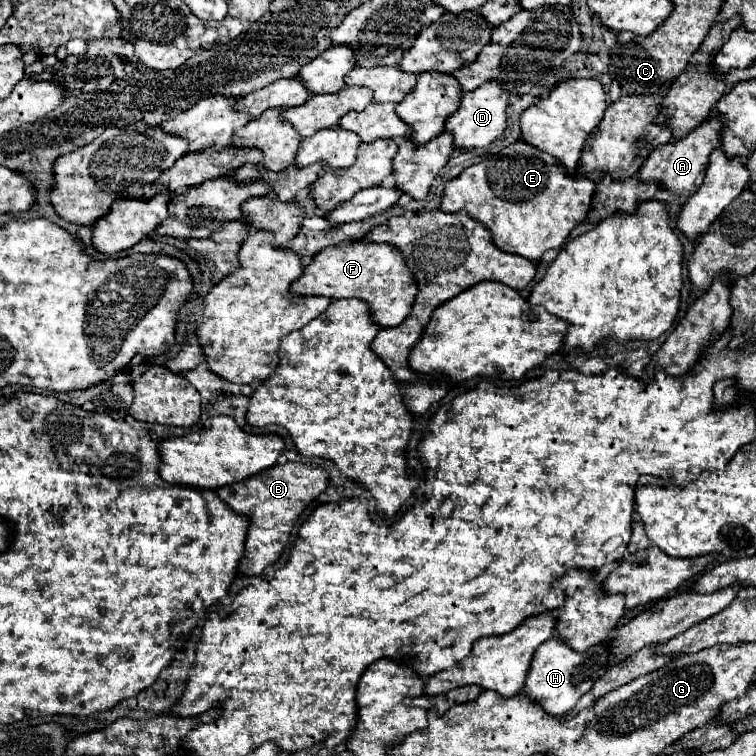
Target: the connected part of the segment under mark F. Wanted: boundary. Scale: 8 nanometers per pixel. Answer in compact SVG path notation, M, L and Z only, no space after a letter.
M366 239L344 241L334 247L326 247L314 255L304 275L292 283L294 295L326 295L332 299L358 297L370 301L372 319L380 327L400 325L412 311L414 297L418 295L418 283L410 273L400 249L386 243L372 243Z

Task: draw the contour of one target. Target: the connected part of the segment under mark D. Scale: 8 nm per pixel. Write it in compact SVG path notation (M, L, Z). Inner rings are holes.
M486 81L478 89L464 93L458 111L446 121L446 129L454 133L454 145L462 149L472 149L488 147L492 141L496 141L506 129L506 107L510 97L512 93L504 89L500 81Z

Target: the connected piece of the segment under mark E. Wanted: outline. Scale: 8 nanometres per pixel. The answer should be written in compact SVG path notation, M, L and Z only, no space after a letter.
M516 141L514 145L504 147L496 155L490 155L482 163L466 167L456 179L450 179L446 183L440 209L448 213L466 209L474 219L482 221L492 231L494 243L498 249L538 261L546 251L560 249L566 237L570 235L570 231L586 219L592 207L594 189L596 189L596 183L592 179L572 177L566 173L564 165L556 157L532 147L526 141Z

